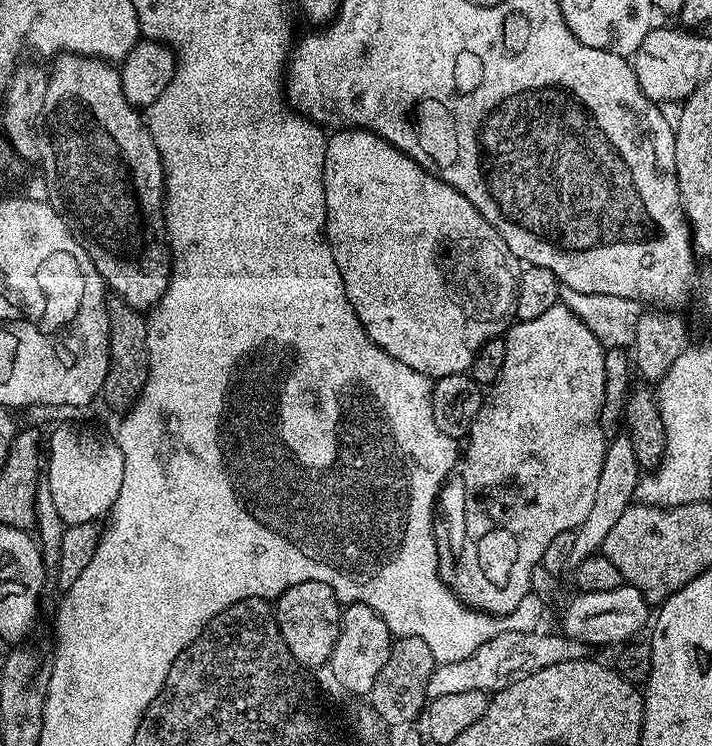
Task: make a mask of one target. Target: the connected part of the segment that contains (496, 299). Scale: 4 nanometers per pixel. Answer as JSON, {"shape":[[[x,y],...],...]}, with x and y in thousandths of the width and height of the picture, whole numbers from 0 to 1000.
{"shape":[[[472,174],[459,184],[459,189],[461,200],[455,208],[455,287],[461,326],[469,330],[483,391],[489,395],[503,432],[537,471],[576,491],[576,496],[587,496],[603,507],[631,504],[639,499],[656,500],[663,492],[669,471],[685,456],[706,452],[716,438],[725,416],[725,345],[692,300],[683,298],[683,292],[677,292],[677,287],[666,282],[663,272],[647,257],[621,244],[603,227],[591,225],[587,217],[577,214],[569,204],[559,201],[535,182],[515,174]]]}

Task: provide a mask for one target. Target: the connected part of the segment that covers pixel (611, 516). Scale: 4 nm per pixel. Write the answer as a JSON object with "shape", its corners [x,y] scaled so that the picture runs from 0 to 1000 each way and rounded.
{"shape":[[[867,582],[853,591],[846,619],[846,635],[840,635],[840,662],[834,662],[834,678],[829,678],[829,689],[823,689],[823,700],[817,700],[806,721],[806,737],[801,737],[799,757],[808,759],[823,748],[838,744],[844,739],[851,716],[857,716],[857,705],[874,694],[874,689],[889,674],[893,651],[899,645],[902,629],[893,618],[885,587],[879,582]]]}

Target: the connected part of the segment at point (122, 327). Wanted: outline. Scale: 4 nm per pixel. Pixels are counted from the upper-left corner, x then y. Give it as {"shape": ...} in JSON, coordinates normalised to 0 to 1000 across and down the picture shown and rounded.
{"shape":[[[152,397],[152,500],[143,527],[163,555],[173,555],[199,528],[208,505],[208,430],[192,414],[184,413],[170,397]]]}

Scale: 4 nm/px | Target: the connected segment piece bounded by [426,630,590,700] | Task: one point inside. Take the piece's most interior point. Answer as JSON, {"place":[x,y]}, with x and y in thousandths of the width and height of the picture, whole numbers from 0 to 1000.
{"place":[708,885]}

